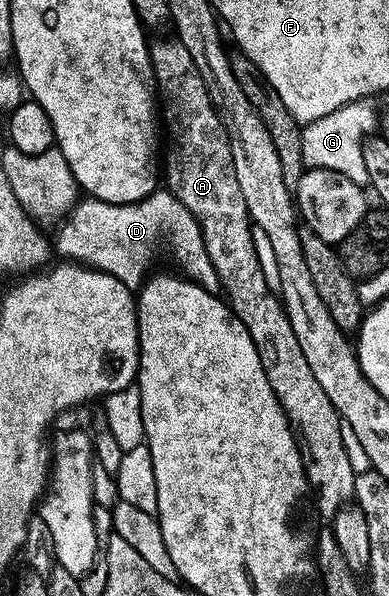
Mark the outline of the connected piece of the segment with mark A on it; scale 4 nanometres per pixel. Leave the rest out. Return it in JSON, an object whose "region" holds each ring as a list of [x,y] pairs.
{"region":[[[177,38],[155,39],[150,46],[150,61],[154,67],[156,92],[160,97],[160,112],[161,115],[162,112],[166,115],[164,136],[165,139],[166,136],[170,139],[170,149],[166,152],[166,180],[170,183],[167,184],[169,191],[173,192],[174,197],[193,214],[202,227],[208,258],[212,258],[212,266],[216,266],[222,280],[225,299],[234,309],[235,316],[240,318],[240,322],[244,322],[248,334],[252,334],[252,342],[256,342],[256,350],[260,350],[260,358],[264,362],[264,374],[268,374],[268,382],[272,382],[272,390],[276,390],[276,398],[280,398],[280,406],[284,406],[286,417],[290,419],[290,425],[294,427],[304,449],[302,461],[306,463],[306,481],[310,483],[316,497],[316,508],[317,504],[319,508],[317,511],[322,511],[327,518],[333,518],[354,500],[354,487],[359,478],[344,446],[343,419],[336,406],[328,402],[328,394],[324,394],[320,382],[316,382],[316,374],[312,374],[312,366],[308,366],[308,358],[304,358],[304,350],[300,350],[296,330],[292,330],[292,322],[285,307],[275,289],[268,286],[262,263],[258,261],[256,232],[252,227],[250,211],[244,202],[244,194],[240,191],[240,182],[236,182],[236,166],[232,162],[230,139],[222,119],[214,109],[208,86],[200,70],[196,70],[196,62],[192,62],[192,54],[184,50]]]}

